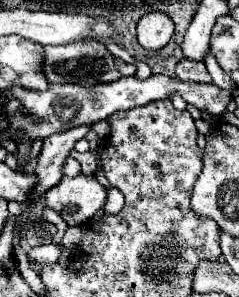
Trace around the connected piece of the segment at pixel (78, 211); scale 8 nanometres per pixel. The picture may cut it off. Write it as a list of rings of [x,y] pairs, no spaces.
[[[64,176],[58,186],[48,190],[46,206],[60,212],[70,224],[86,224],[106,204],[106,188],[94,176]]]

